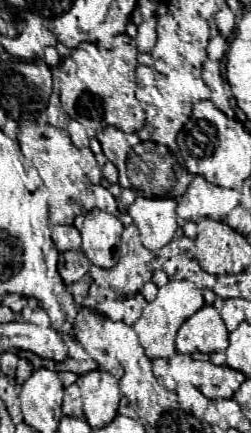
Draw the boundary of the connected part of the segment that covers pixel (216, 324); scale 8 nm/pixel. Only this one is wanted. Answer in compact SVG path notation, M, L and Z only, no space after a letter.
M203 305L177 331L175 347L179 353L217 353L227 349L227 329L211 305Z

